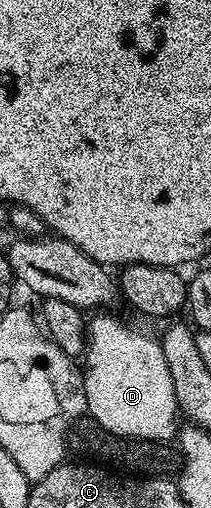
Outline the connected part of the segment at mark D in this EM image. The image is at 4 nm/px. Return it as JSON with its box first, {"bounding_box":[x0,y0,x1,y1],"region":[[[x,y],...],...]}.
{"bounding_box":[82,314,178,441],"region":[[[104,314],[87,321],[88,346],[82,357],[87,415],[119,436],[171,441],[178,432],[178,405],[159,339],[143,336],[112,316],[100,315]]]}

